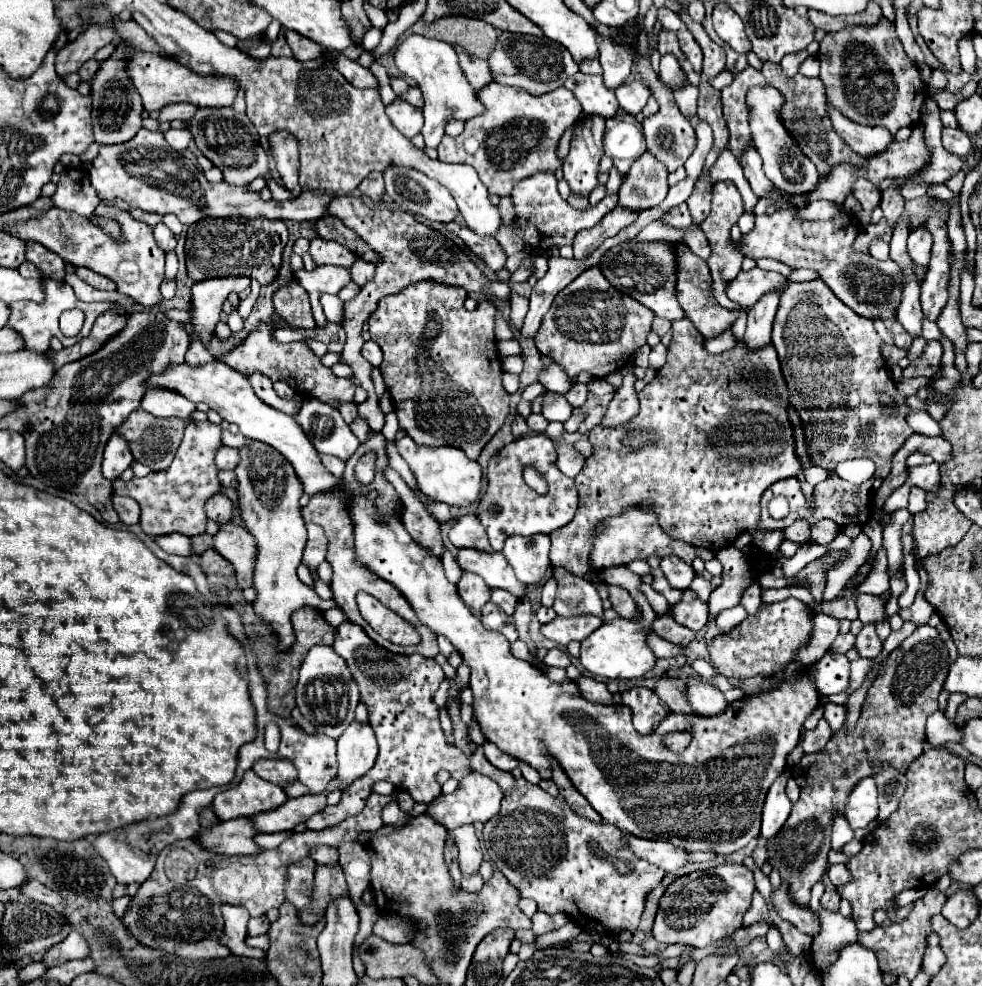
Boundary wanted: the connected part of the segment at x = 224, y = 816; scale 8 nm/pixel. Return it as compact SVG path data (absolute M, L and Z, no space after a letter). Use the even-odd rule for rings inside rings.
M252 769L244 773L242 781L228 791L222 791L214 797L214 813L220 821L246 817L262 811L270 811L286 801L286 793L278 785L270 785L258 777Z

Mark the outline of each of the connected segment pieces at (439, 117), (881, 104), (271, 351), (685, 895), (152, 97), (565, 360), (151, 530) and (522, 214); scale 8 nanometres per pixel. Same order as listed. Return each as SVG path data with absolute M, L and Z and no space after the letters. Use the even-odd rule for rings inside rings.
M404 35L404 39L394 49L394 63L402 75L416 81L416 85L420 87L420 91L424 95L422 135L424 135L426 147L430 147L430 149L438 147L440 139L444 137L444 125L450 119L468 121L484 111L484 107L476 99L476 91L468 85L462 69L458 67L458 57L452 49L452 45L438 41L438 39L422 37L422 35Z
M880 17L878 25L872 27L846 27L838 33L826 33L820 41L818 59L822 63L820 79L826 87L826 97L848 119L886 127L892 135L920 121L928 87L914 61L906 55L890 19Z
M262 323L258 329L250 333L250 337L236 347L232 353L226 353L218 357L218 361L226 363L228 367L240 371L240 373L254 373L260 371L272 381L290 381L296 391L302 391L306 395L312 395L324 403L334 405L334 401L352 401L354 399L354 383L344 377L336 377L328 367L320 363L320 359L304 345L304 343L278 343L270 337L272 323Z
M724 863L708 871L694 871L672 881L660 899L652 935L656 941L670 945L682 943L690 947L706 947L718 939L730 937L742 925L744 913L752 905L754 873L746 865Z
M132 53L128 57L128 75L132 77L144 109L146 111L160 111L166 105L174 103L192 103L196 107L230 107L236 97L234 81L228 77L202 77L186 67L182 67L178 61L168 57L158 57L156 53Z
M592 267L556 295L552 307L542 319L534 343L542 355L564 367L570 383L576 383L576 375L582 371L602 379L608 373L626 367L632 355L646 345L652 319L654 313L650 309L614 289L600 269Z
M188 421L184 439L176 451L172 465L166 471L150 473L142 479L134 477L132 481L124 483L120 479L114 481L116 495L128 495L140 503L142 517L140 527L146 535L158 537L166 533L182 533L182 535L200 535L206 529L206 513L204 501L220 493L218 469L214 465L214 453L222 445L220 443L222 427L210 421Z
M536 173L534 177L528 177L526 181L518 181L518 185L514 185L512 203L516 207L516 219L514 219L516 233L534 249L546 251L552 247L572 245L572 239L578 231L594 227L606 213L610 213L610 209L614 209L614 205L618 203L618 195L616 193L606 195L598 205L578 211L566 199L560 197L554 173Z

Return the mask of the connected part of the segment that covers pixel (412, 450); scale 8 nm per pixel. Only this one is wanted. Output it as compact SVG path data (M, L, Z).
M408 435L396 441L396 447L402 459L408 463L410 471L414 473L418 491L424 495L424 499L442 501L442 503L448 503L450 507L468 507L478 499L480 487L482 487L482 467L476 461L470 461L462 453L462 449L456 449L452 445L444 445L444 447L418 445Z

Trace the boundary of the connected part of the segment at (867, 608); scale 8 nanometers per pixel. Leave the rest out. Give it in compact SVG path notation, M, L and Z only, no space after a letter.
M842 589L842 595L844 597L850 597L854 595L856 597L856 603L858 603L858 619L862 623L876 623L878 619L882 619L884 615L884 605L890 597L884 595L884 599L876 597L876 595L866 595L866 593L854 593L854 589Z

